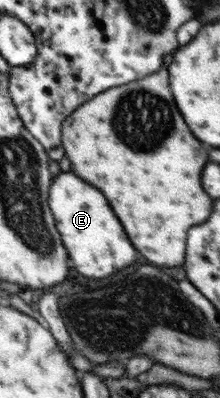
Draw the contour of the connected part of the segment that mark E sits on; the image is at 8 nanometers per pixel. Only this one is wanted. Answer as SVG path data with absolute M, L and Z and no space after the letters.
M63 171L53 179L48 204L57 231L65 241L63 245L67 247L69 259L81 275L89 279L103 279L105 275L129 267L137 259L137 251L127 239L117 215L109 209L105 195L101 195L101 191L87 181L81 181L81 177L75 177L75 173Z

